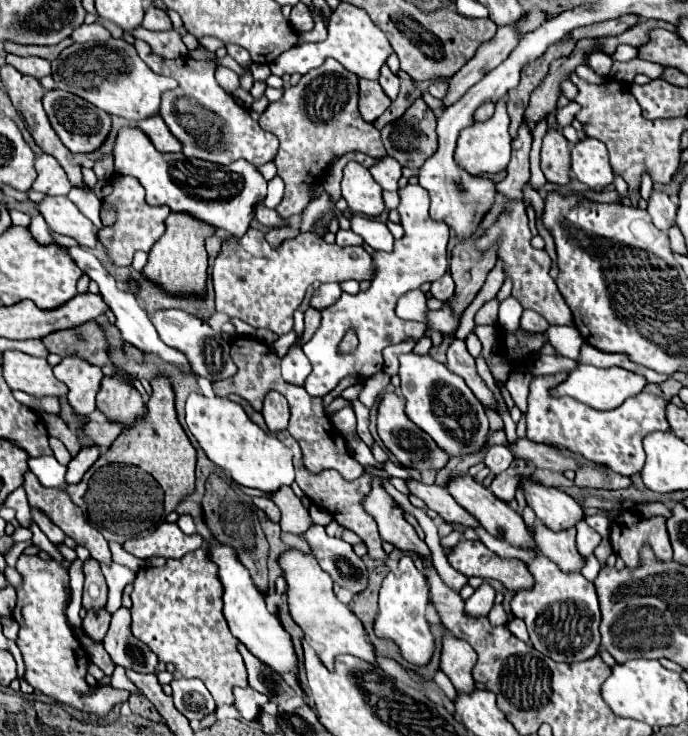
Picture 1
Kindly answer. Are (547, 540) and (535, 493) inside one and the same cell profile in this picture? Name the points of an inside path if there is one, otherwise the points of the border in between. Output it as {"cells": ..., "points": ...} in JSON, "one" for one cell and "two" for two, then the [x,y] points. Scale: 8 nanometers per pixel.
{"cells":"two","points":[[537,521],[543,522],[547,527],[550,527],[550,530],[553,530],[554,532],[561,532],[562,530],[569,530],[570,528],[576,527]]}

